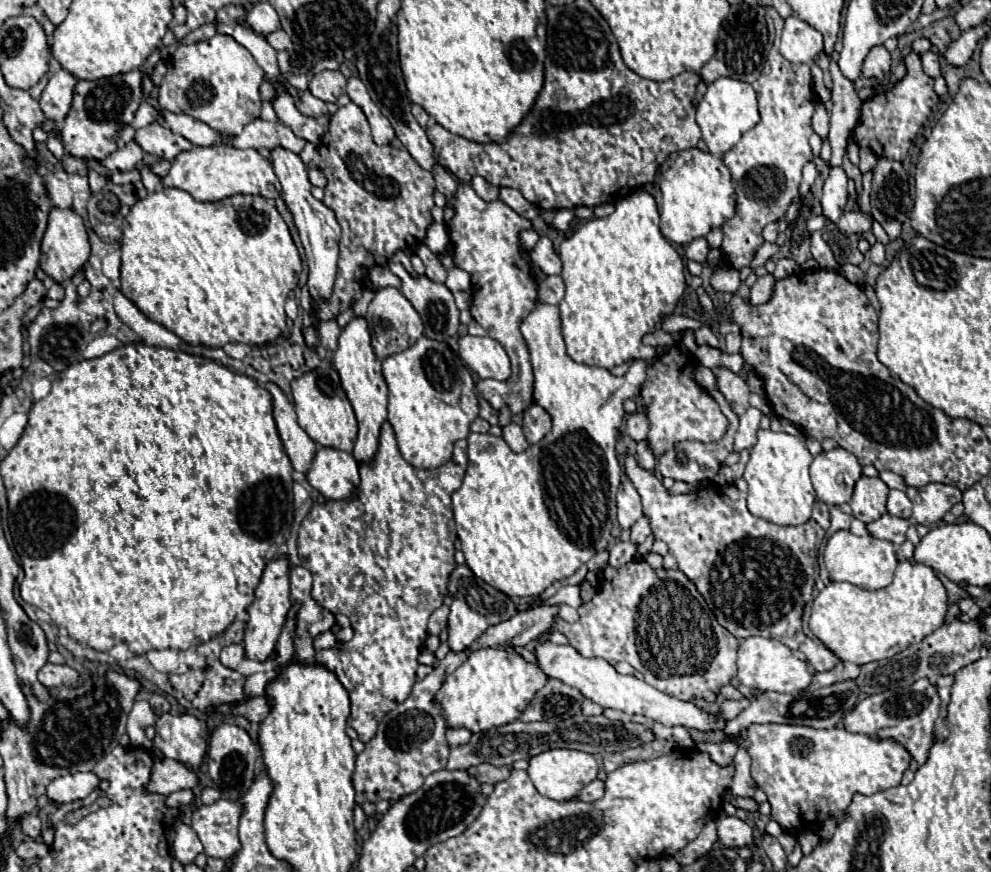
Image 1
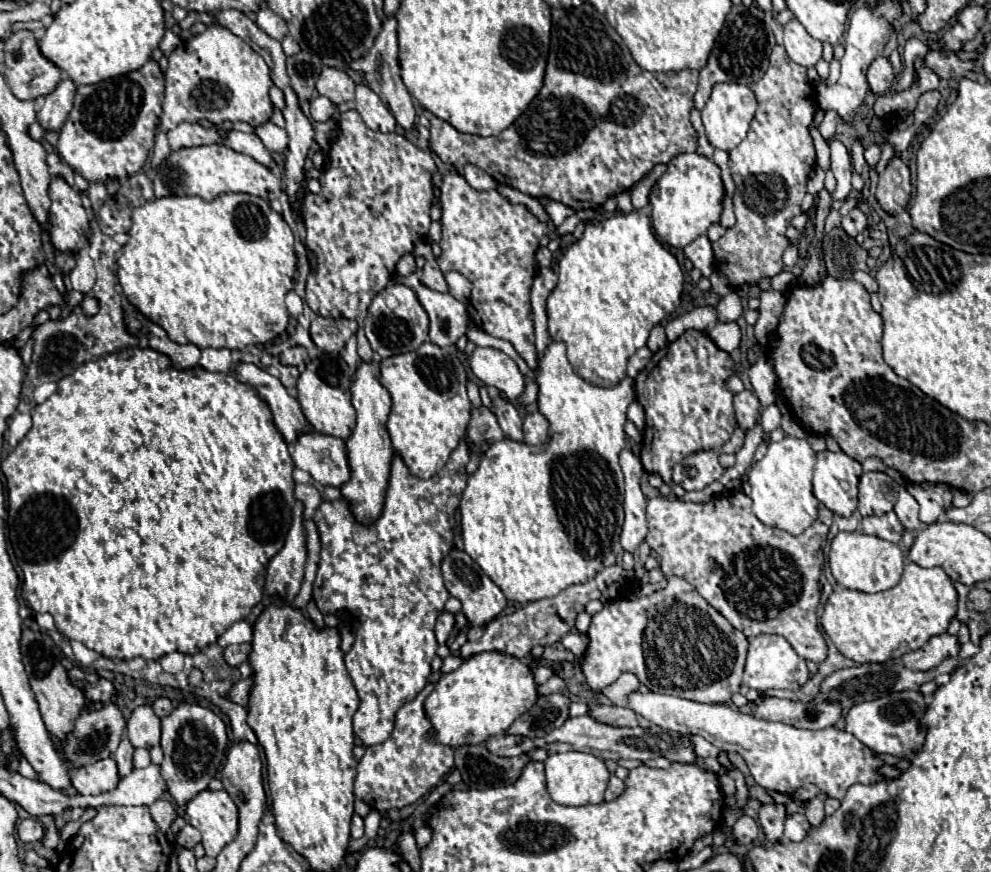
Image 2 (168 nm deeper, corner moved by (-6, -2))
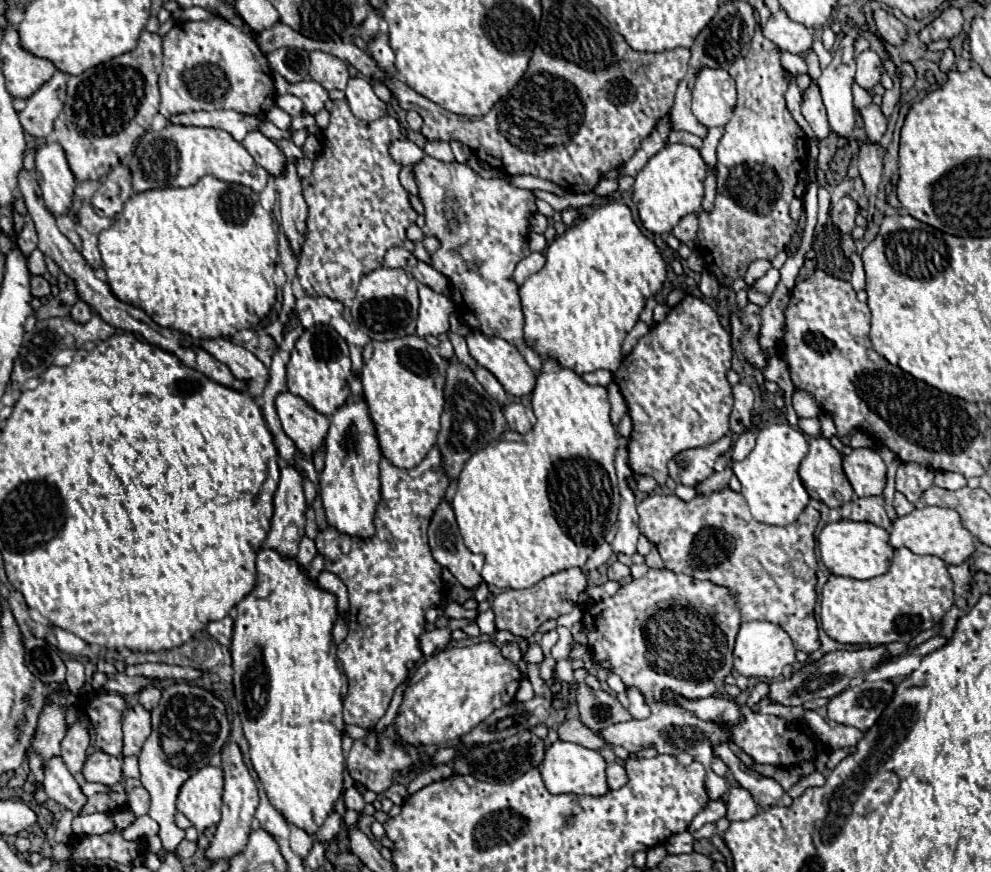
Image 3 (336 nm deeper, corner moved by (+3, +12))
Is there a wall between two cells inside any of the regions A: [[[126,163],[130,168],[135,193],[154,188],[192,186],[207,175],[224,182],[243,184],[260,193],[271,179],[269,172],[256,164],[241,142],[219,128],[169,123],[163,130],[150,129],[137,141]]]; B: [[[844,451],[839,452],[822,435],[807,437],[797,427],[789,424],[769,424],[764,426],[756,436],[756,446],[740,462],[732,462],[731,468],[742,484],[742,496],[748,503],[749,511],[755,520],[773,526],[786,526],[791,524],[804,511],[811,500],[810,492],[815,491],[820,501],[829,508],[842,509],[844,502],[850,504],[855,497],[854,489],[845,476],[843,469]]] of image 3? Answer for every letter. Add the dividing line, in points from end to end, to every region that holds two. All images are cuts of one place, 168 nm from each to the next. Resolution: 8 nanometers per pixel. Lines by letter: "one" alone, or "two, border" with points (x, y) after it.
A: one
B: two, border (808, 438), (808, 449), (799, 464), (798, 474), (801, 483), (809, 492)

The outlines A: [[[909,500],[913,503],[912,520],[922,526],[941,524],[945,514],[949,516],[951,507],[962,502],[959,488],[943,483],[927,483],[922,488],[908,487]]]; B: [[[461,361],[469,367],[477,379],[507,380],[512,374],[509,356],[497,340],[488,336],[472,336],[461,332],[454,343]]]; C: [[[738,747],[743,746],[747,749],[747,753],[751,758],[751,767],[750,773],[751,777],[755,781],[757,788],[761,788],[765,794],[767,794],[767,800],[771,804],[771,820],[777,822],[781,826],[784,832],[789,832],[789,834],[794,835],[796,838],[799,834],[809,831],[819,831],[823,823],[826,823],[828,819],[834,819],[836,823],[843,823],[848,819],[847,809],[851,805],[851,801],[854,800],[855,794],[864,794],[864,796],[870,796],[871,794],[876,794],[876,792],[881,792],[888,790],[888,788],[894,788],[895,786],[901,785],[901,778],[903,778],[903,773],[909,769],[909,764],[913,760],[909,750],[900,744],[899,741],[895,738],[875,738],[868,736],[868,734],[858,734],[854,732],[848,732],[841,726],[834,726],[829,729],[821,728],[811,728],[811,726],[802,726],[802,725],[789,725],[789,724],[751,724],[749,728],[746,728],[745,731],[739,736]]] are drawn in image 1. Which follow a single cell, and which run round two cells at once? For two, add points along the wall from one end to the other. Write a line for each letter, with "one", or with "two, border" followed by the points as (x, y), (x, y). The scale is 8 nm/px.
A: one
B: one
C: one

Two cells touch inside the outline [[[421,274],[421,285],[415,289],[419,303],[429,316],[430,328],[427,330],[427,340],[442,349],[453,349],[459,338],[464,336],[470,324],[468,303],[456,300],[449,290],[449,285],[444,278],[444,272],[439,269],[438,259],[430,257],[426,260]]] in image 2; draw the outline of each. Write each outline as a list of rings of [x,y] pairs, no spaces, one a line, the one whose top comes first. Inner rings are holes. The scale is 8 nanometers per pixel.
[[[430,257],[426,260],[421,274],[421,284],[441,293],[450,293],[444,272],[439,269],[438,259]]]
[[[422,284],[415,291],[430,320],[427,340],[442,349],[453,349],[470,324],[468,303],[456,300],[451,293],[436,292]]]

